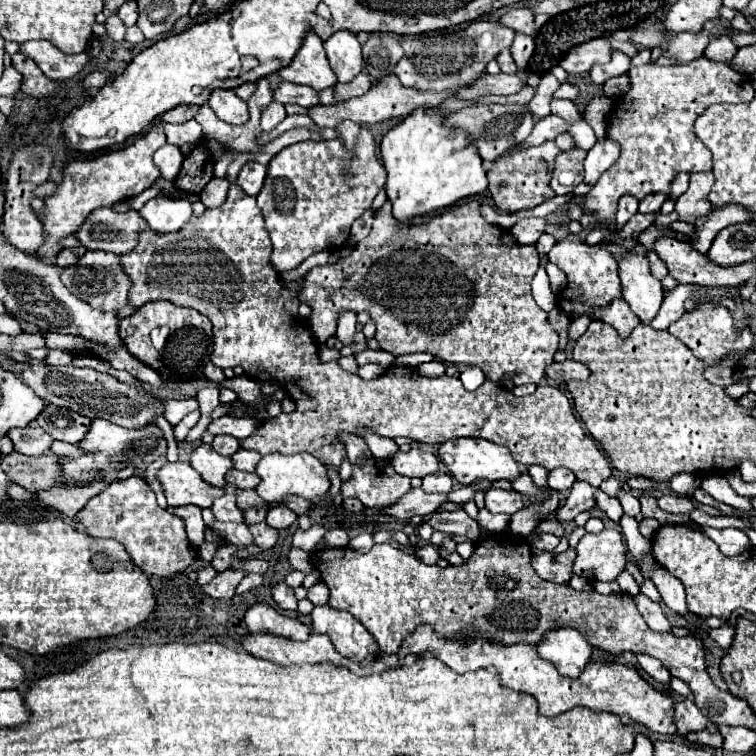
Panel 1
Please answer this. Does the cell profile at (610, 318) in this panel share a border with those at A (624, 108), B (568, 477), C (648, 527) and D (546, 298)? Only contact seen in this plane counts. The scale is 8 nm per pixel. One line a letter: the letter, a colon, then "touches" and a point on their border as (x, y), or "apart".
A: apart
B: apart
C: apart
D: apart

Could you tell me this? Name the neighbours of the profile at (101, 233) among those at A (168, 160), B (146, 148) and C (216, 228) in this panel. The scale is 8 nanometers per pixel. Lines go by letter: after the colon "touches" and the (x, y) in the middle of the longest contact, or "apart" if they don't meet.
A: apart
B: touches (90, 213)
C: touches (136, 244)

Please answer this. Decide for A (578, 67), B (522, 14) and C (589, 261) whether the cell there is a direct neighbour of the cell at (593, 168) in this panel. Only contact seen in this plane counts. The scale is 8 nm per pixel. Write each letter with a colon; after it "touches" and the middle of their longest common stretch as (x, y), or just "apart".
A: apart
B: apart
C: apart

